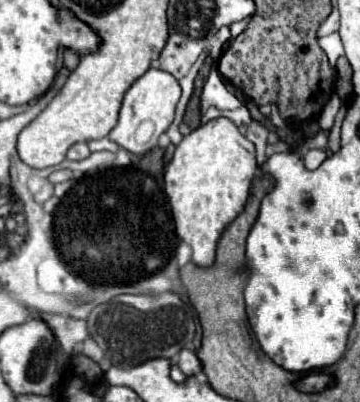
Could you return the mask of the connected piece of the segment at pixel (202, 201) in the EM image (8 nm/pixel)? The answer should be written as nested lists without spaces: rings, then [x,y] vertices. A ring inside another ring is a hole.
[[[225,117],[213,119],[181,139],[171,161],[165,165],[165,195],[171,205],[175,231],[191,245],[193,263],[209,267],[223,229],[243,211],[253,175],[257,171],[255,147]]]

